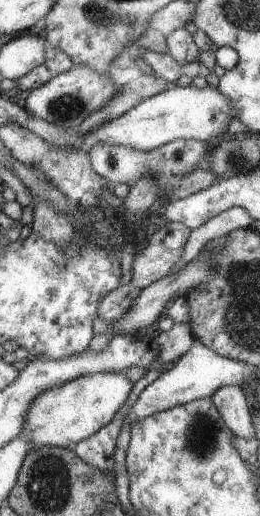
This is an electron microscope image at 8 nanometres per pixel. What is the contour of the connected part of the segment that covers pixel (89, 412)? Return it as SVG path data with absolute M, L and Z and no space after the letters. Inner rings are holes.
M98 372L77 377L60 387L41 393L32 402L22 433L35 448L68 448L79 444L108 425L132 391L132 384L121 372Z

